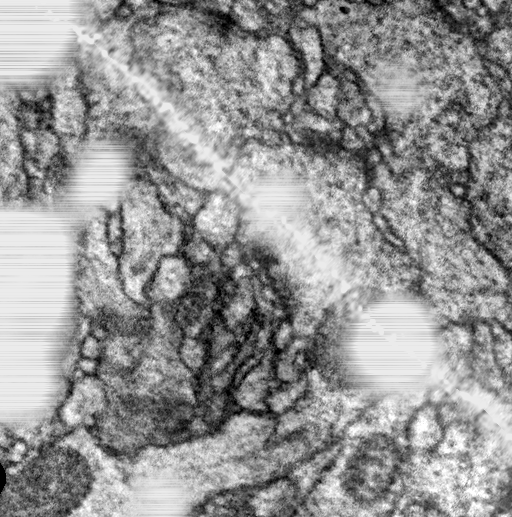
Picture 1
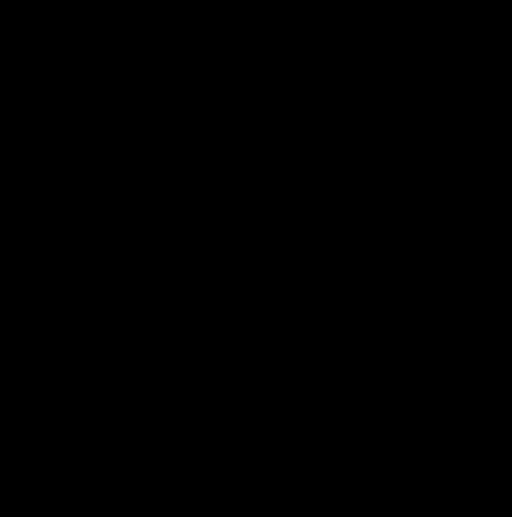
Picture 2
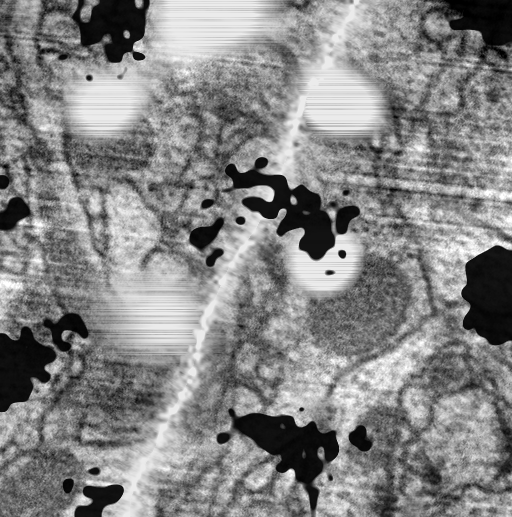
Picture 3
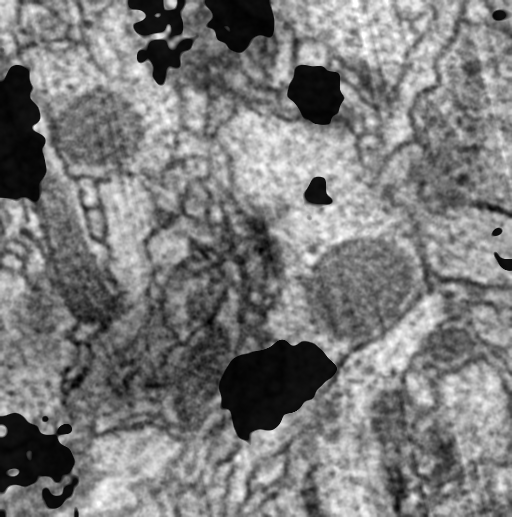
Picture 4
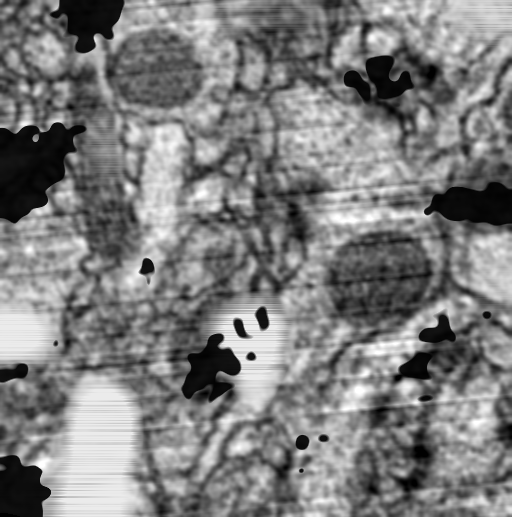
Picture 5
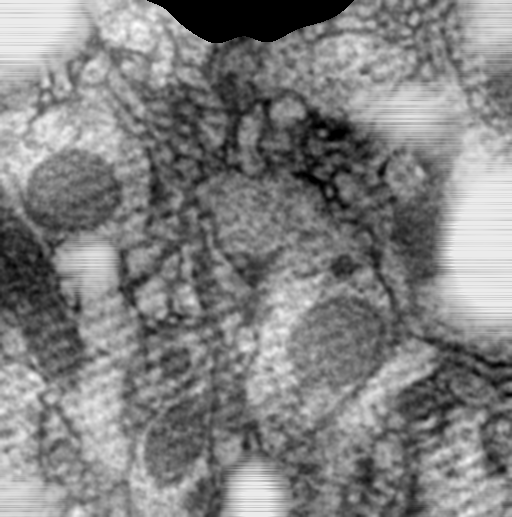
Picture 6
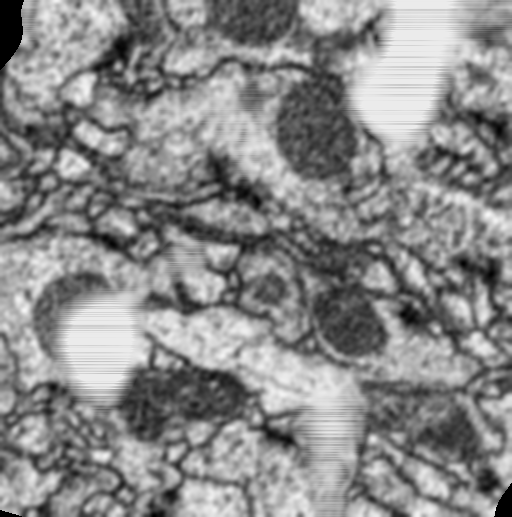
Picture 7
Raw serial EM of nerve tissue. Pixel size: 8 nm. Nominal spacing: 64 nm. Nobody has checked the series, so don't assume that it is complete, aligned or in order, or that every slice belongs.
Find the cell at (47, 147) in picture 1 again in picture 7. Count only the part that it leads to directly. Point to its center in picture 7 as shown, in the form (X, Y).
(32, 436)

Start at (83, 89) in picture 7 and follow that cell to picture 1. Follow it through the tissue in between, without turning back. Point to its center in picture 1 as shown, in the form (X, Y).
(321, 98)

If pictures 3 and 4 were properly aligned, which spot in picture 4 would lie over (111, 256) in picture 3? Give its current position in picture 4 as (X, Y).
(110, 244)

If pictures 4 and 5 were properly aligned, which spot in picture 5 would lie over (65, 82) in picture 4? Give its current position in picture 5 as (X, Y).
(131, 17)

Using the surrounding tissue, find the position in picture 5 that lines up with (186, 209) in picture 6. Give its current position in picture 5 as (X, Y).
(264, 111)

